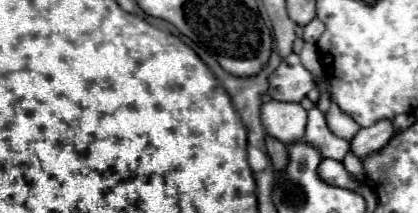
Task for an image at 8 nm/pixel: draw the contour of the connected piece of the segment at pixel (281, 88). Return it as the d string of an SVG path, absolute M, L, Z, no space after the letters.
M292 52L270 76L268 94L280 102L300 102L314 86L314 76L302 66L298 54Z

